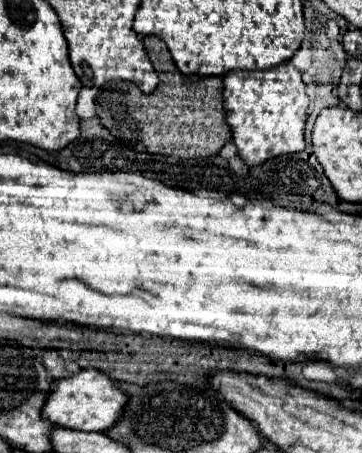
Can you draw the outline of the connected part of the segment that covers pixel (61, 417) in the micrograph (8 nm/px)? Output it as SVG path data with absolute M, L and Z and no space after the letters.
M82 369L78 375L70 375L54 383L42 407L42 417L66 429L106 431L108 427L112 427L118 421L126 401L128 397L116 389L116 383L108 375L96 369Z

